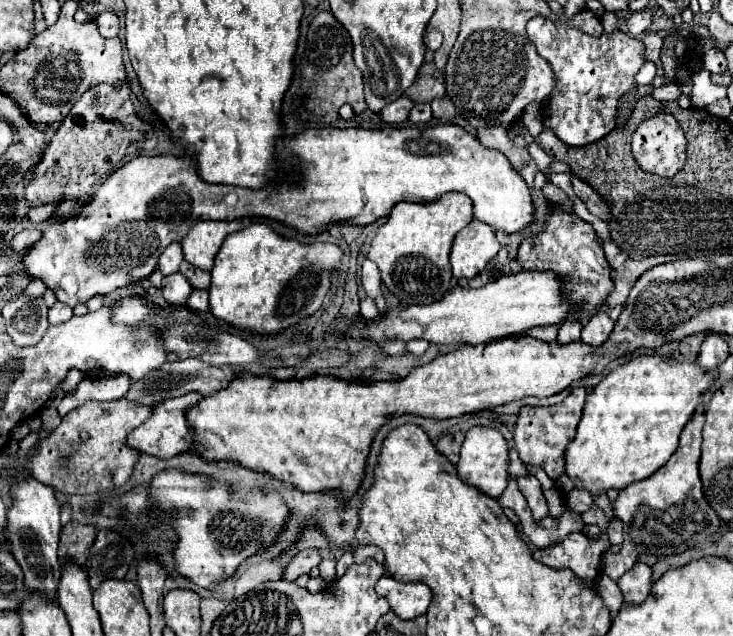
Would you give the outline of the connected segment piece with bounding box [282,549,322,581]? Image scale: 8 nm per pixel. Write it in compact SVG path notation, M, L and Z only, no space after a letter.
M304 549L290 559L290 563L282 571L282 581L294 581L298 575L308 573L312 567L320 565L320 551L318 549Z

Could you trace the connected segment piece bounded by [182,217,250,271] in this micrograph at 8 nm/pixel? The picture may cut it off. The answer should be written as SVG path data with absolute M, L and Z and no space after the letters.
M248 217L234 221L200 221L194 225L188 235L182 239L184 259L198 269L210 271L214 267L214 257L226 235L240 231L250 225Z

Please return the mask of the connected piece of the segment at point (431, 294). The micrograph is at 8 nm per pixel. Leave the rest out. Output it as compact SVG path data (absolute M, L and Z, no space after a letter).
M446 193L434 203L396 203L388 221L378 229L368 253L380 269L386 289L394 293L402 305L426 305L438 301L450 291L452 271L448 255L452 241L472 219L472 201L462 193Z

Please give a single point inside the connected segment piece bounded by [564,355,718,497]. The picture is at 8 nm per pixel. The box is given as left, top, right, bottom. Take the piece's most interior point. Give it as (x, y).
(631, 421)

